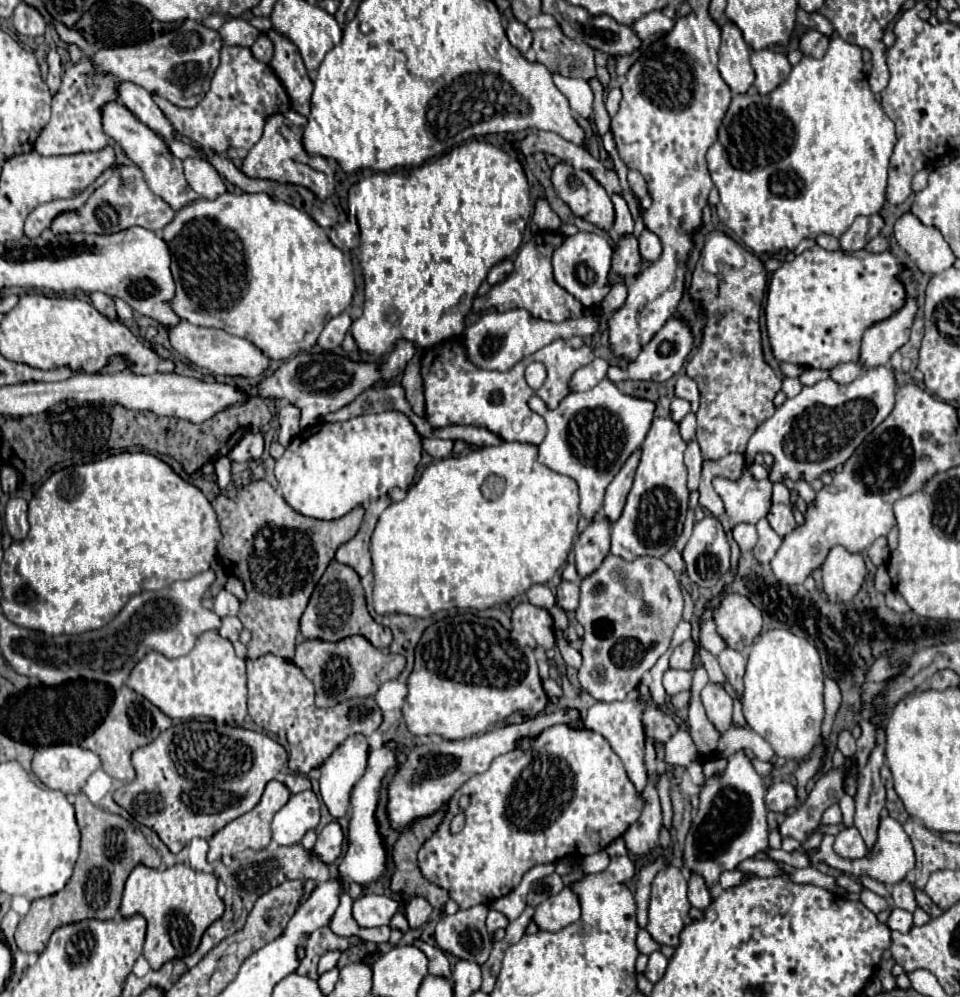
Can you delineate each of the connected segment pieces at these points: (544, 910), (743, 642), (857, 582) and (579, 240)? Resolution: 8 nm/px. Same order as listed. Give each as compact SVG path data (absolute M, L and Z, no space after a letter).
M565 887L561 893L553 895L553 899L545 899L545 903L535 907L533 921L543 931L559 931L571 923L575 923L581 915L577 895Z
M727 593L713 611L715 627L729 649L743 651L761 633L763 615L749 597Z
M833 547L821 567L823 587L829 601L849 601L857 595L865 581L865 561L863 557L851 555L843 547Z
M579 231L573 237L567 237L555 251L553 251L553 271L555 281L567 289L575 299L579 299L585 307L597 307L599 301L609 293L611 285L607 283L607 273L611 267L611 253L613 247L609 241L597 233Z

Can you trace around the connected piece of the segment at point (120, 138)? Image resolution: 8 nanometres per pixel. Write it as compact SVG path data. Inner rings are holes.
M111 101L103 107L103 129L105 133L121 145L121 151L135 163L141 167L143 171L143 177L147 181L147 185L151 187L151 191L161 197L163 201L167 201L173 211L179 211L183 205L199 199L199 195L189 187L189 183L185 181L183 177L183 167L181 167L181 159L177 159L167 143L155 133L151 131L147 125L143 125L125 105L117 103L117 101Z

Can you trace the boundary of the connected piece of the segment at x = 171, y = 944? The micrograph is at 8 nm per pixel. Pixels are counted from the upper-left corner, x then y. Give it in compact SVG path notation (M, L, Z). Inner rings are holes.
M181 863L167 867L165 871L137 865L125 883L119 911L123 917L141 913L147 919L143 955L151 969L159 969L175 957L191 955L197 949L205 929L223 915L225 905L217 895L217 877L213 873L195 871Z

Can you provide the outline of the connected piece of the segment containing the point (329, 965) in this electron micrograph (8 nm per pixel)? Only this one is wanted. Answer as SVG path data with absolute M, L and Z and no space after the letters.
M329 951L329 953L325 953L325 955L321 957L321 961L319 961L319 975L325 973L325 971L329 971L329 969L333 969L333 967L337 965L339 955L341 955L339 951Z

